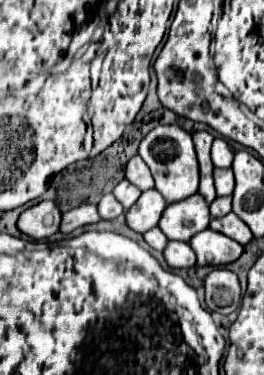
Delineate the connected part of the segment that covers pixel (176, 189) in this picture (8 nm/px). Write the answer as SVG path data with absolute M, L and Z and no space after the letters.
M157 125L153 127L139 143L139 155L149 165L155 189L167 199L167 203L181 201L193 193L197 193L199 187L199 165L193 149L191 135L181 129L179 125Z

